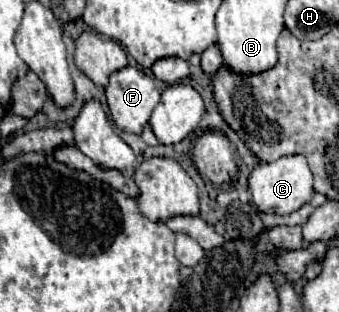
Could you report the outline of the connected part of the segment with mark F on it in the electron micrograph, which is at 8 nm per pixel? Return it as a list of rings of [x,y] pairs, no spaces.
[[[129,65],[129,67],[125,67],[125,69],[117,71],[117,73],[111,73],[109,85],[105,87],[105,95],[107,95],[107,103],[109,103],[109,113],[111,113],[113,121],[115,121],[115,125],[121,131],[139,135],[143,131],[143,127],[147,125],[147,121],[151,117],[151,111],[159,103],[161,91],[159,91],[157,83],[149,75],[145,75],[141,69]]]

